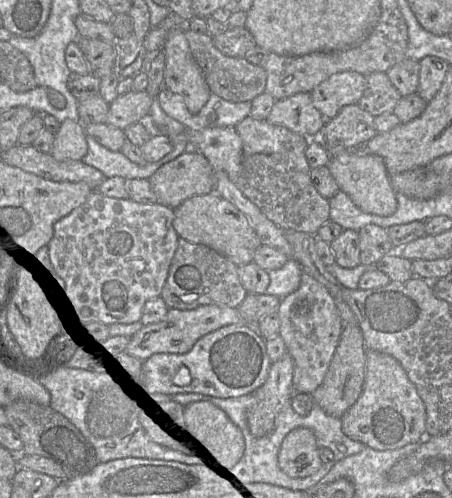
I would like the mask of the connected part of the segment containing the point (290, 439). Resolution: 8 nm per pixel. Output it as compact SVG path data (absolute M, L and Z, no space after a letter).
M306 426L293 428L284 438L278 454L278 465L292 477L306 477L324 464L315 431Z

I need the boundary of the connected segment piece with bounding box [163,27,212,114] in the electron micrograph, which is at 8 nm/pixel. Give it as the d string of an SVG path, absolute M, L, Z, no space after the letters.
M181 27L170 32L163 52L166 60L164 88L181 95L189 111L197 114L212 92Z

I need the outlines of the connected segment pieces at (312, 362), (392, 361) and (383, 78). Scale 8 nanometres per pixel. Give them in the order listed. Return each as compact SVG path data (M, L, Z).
M303 271L299 288L281 298L278 306L279 335L293 360L294 392L312 394L322 383L343 330L343 321L327 288Z
M367 350L363 390L342 416L343 432L376 450L394 450L421 442L426 434L426 407L405 369L393 356Z
M373 72L366 76L366 87L358 104L377 117L393 112L401 98L386 72Z

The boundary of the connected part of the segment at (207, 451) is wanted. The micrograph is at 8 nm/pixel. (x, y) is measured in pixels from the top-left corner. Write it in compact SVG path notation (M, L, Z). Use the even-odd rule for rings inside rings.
M207 400L186 403L200 455L208 463L224 465L242 456L245 450L243 432L224 410Z

